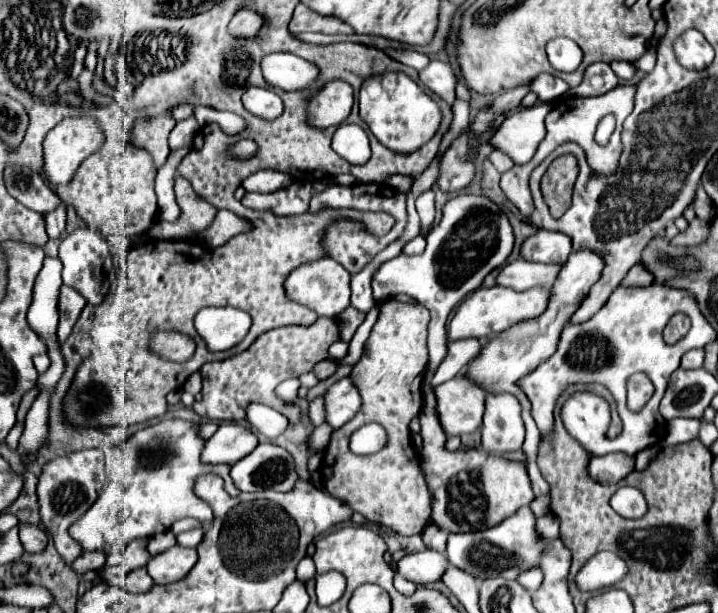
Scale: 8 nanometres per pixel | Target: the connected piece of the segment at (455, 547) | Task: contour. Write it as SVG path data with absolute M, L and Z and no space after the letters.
M520 507L516 515L504 519L502 523L484 529L484 531L470 531L470 533L450 533L448 535L448 561L480 579L486 577L504 577L504 579L516 579L520 571L536 567L538 557L542 551L542 539L534 531L534 515L530 507Z

